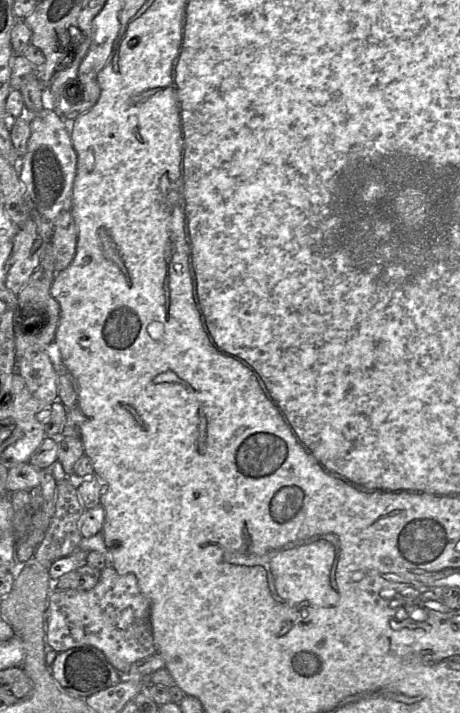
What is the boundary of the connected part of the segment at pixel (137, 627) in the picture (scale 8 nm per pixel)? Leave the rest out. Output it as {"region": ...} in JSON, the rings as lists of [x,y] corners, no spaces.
{"region":[[[107,565],[92,589],[52,589],[46,610],[46,642],[57,653],[74,647],[93,646],[103,652],[116,670],[126,675],[134,662],[156,653],[150,611],[150,602],[141,592],[136,576],[132,573],[120,575],[112,565]]]}

